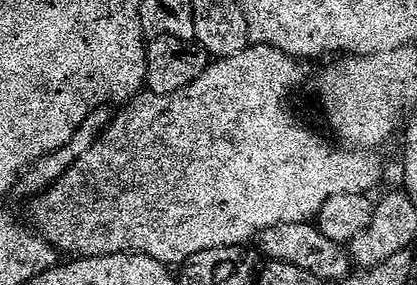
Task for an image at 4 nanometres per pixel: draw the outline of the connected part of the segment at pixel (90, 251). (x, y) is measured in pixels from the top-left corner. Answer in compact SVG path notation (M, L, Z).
M254 44L252 47L244 49L242 53L235 54L234 57L223 57L214 60L207 66L206 70L203 71L203 75L201 75L199 79L195 79L190 86L183 87L181 91L175 91L175 93L171 95L159 95L145 91L140 95L134 96L132 100L122 108L126 109L123 110L121 114L118 112L116 116L112 118L108 136L105 136L104 140L101 140L100 144L98 144L96 148L93 148L92 152L89 152L88 156L85 156L84 160L81 160L76 168L72 169L72 172L65 177L64 181L61 181L61 184L57 185L56 190L52 192L51 195L45 196L44 199L36 204L35 208L37 208L37 214L41 216L41 221L45 221L45 229L49 229L49 239L51 239L51 243L55 243L55 247L62 254L73 253L69 255L80 255L82 258L111 257L114 254L144 254L146 257L150 257L166 267L174 267L173 265L181 267L184 266L186 261L189 261L195 255L199 255L199 251L211 251L212 249L228 250L230 247L241 247L239 245L243 244L244 241L249 241L251 239L253 241L254 239L259 238L261 233L267 231L269 228L277 228L283 224L308 222L309 220L316 218L317 212L319 212L318 205L321 204L321 201L327 203L325 195L329 193L329 189L327 189L325 177L315 177L315 175L311 175L311 171L317 173L317 169L315 169L317 165L313 165L313 143L317 143L317 140L321 138L322 134L318 132L318 130L308 129L305 125L299 125L296 119L289 114L289 88L291 88L301 77L301 69L297 65L300 64L298 64L294 58L288 57L281 49L273 49L270 45Z

